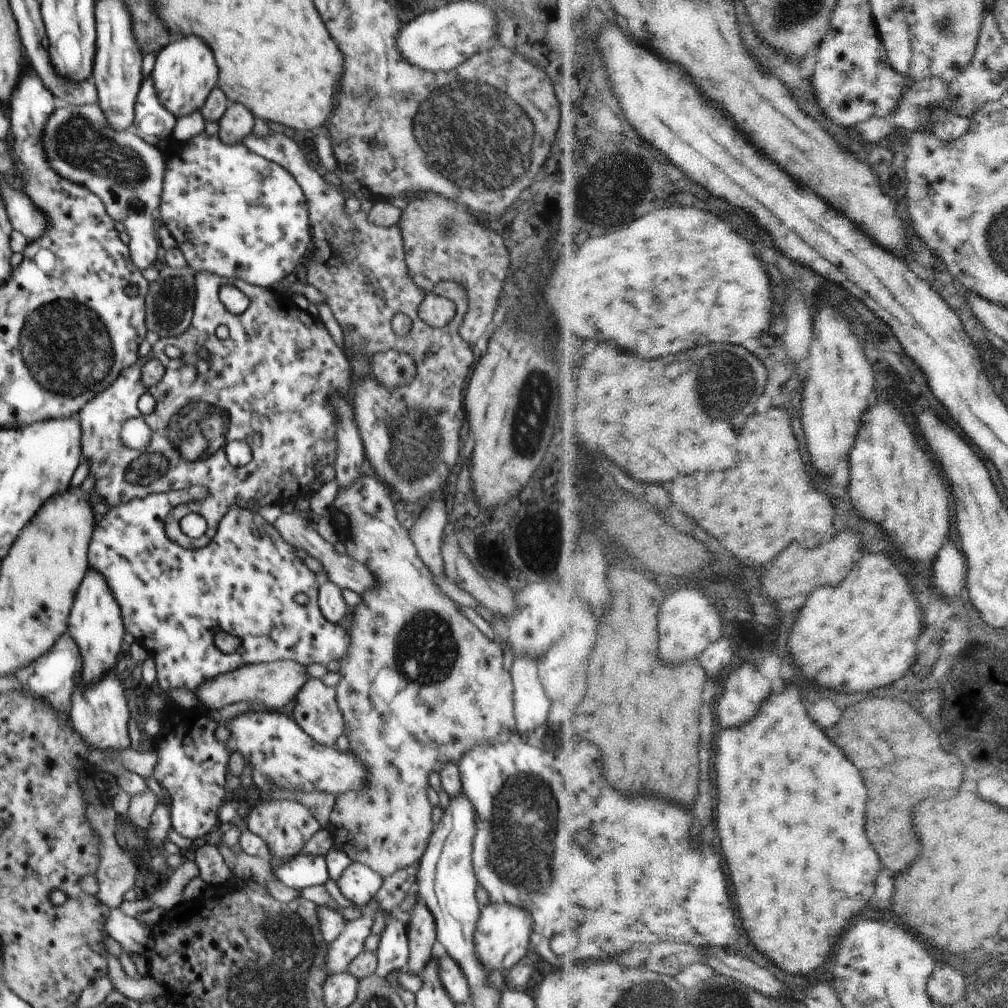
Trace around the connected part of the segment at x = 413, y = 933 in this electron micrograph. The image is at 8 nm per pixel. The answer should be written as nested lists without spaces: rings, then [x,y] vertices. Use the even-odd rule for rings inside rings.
[[[418,896],[413,910],[407,925],[409,959],[405,971],[411,975],[422,976],[425,966],[431,961],[432,944],[436,942],[437,930],[433,913]]]

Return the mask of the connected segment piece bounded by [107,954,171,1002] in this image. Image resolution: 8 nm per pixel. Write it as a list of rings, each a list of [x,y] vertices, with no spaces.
[[[107,954],[108,976],[113,984],[114,990],[122,993],[126,998],[141,1002],[156,996],[166,997],[171,1001],[171,994],[162,984],[150,976],[135,977],[128,976],[122,969],[120,961],[112,955]]]

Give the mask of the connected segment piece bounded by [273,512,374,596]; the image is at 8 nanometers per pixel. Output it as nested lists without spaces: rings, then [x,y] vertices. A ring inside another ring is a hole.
[[[292,512],[290,514],[281,514],[274,523],[274,528],[280,533],[280,536],[302,554],[310,555],[320,562],[321,567],[338,588],[350,589],[362,596],[374,584],[374,575],[368,570],[365,564],[356,562],[350,558],[345,552],[340,554],[335,545],[326,542],[316,529],[309,524],[304,518],[300,518],[298,514]]]

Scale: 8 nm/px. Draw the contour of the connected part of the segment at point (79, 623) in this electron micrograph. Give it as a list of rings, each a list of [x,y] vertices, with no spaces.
[[[89,568],[89,571],[84,575],[76,591],[67,623],[67,633],[78,645],[82,655],[83,663],[79,676],[81,682],[89,687],[100,681],[108,673],[108,670],[114,672],[116,658],[122,650],[120,646],[122,646],[122,637],[126,630],[121,608],[105,578],[98,571]]]

